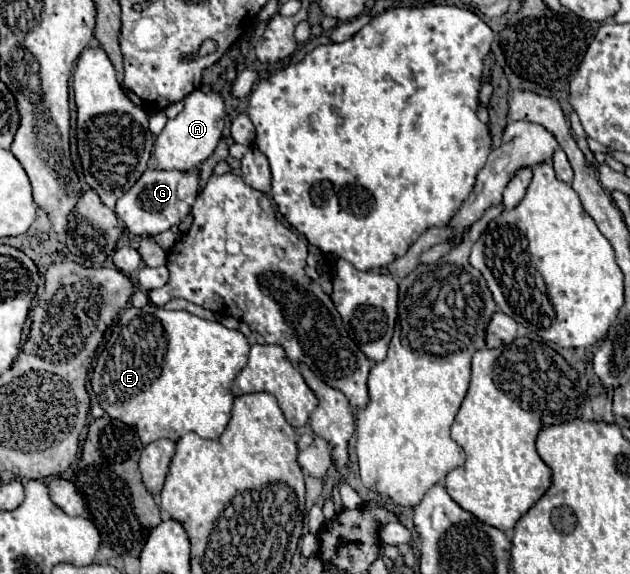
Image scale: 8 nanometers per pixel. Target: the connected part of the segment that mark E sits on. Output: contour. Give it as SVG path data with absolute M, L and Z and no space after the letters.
M152 303L144 309L128 307L112 329L106 349L98 357L92 375L92 393L112 419L120 419L134 427L144 445L156 439L178 441L188 431L194 431L200 437L218 439L230 421L234 403L232 385L236 375L246 367L248 353L250 345L246 337L218 321L206 321L188 311L166 311Z

